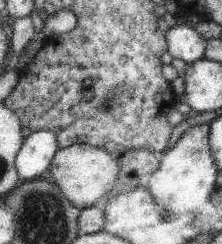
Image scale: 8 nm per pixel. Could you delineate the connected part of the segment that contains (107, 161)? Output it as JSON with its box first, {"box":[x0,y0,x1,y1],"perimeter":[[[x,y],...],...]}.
{"box":[52,144,119,208],"perimeter":[[[76,144],[60,149],[52,161],[52,178],[56,184],[64,190],[68,200],[74,202],[74,206],[88,208],[97,206],[101,197],[112,188],[119,172],[118,162],[104,149],[90,144]]]}

